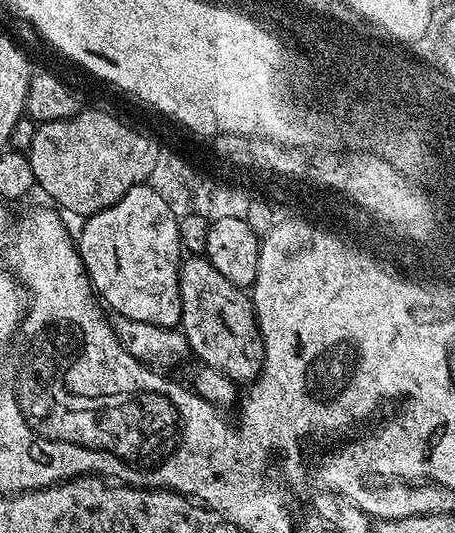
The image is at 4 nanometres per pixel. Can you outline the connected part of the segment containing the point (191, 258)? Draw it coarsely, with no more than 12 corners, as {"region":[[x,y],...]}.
{"region":[[204,255],[181,262],[180,332],[202,366],[252,383],[252,296]]}

